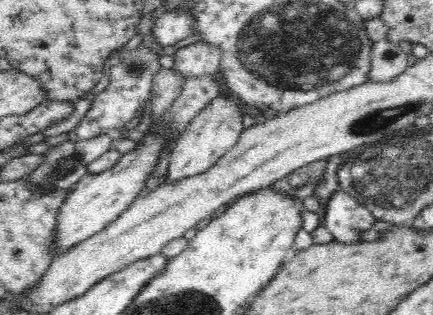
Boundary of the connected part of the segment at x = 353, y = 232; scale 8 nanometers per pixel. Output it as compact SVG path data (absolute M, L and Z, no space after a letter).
M343 190L335 191L327 203L323 226L339 243L359 243L361 233L372 229L377 219Z

